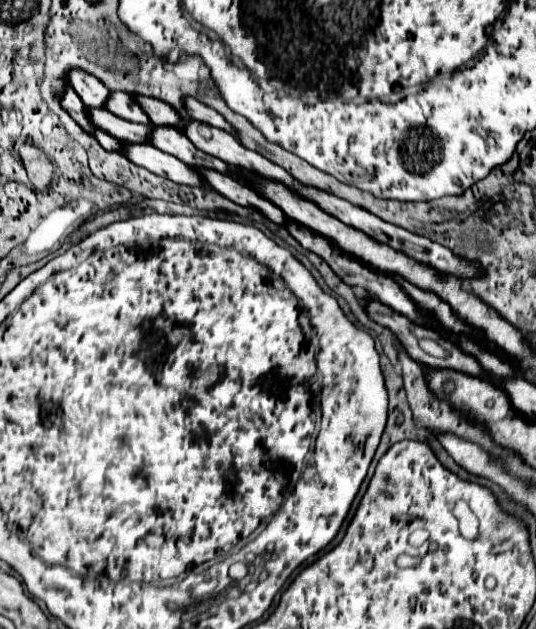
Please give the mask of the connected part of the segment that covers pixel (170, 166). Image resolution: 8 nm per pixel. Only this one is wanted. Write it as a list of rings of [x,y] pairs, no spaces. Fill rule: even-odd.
[[[123,143],[121,155],[125,155],[135,165],[141,165],[141,167],[149,169],[151,173],[161,175],[165,179],[171,179],[175,183],[195,185],[195,187],[207,187],[205,181],[203,181],[203,177],[195,169],[191,169],[185,163],[181,163],[177,157],[155,149],[149,143],[145,143],[145,145],[127,145],[127,143]]]

